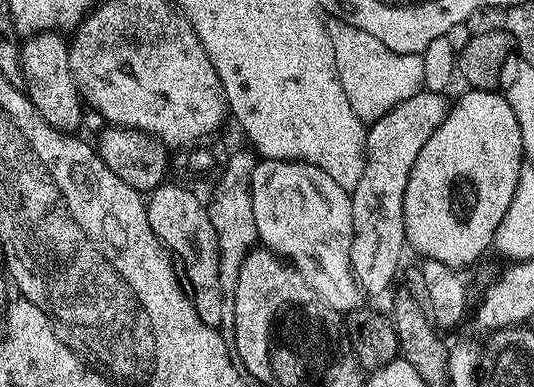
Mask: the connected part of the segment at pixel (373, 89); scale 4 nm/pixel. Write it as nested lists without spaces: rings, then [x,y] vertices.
[[[330,16],[326,22],[328,38],[332,38],[332,54],[336,54],[336,70],[340,86],[344,86],[344,95],[348,97],[348,106],[352,106],[352,116],[360,118],[369,126],[384,118],[388,110],[400,106],[424,88],[424,62],[419,54],[396,54],[388,50],[380,38],[356,30],[348,22]]]

